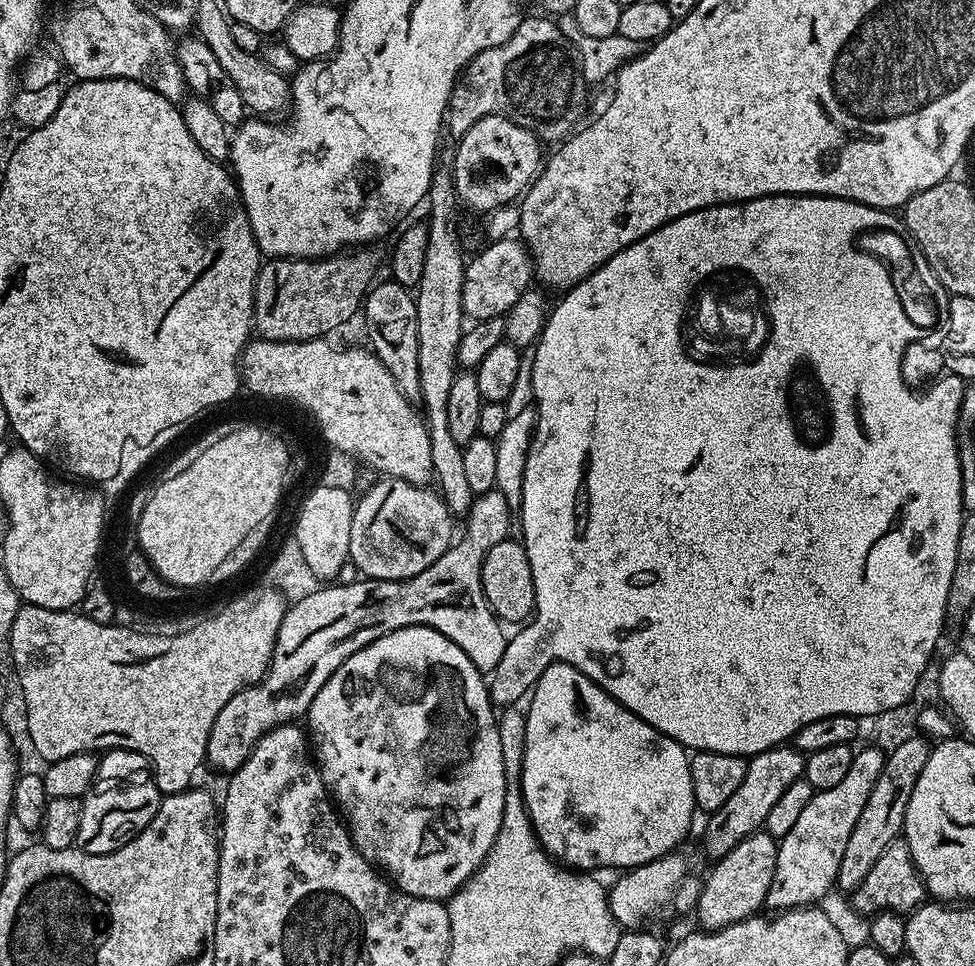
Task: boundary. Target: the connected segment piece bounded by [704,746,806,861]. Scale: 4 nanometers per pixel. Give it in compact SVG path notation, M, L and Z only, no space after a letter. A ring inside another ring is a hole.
M781 746L760 752L748 760L746 775L738 790L730 794L729 800L714 813L707 817L708 829L704 832L704 848L712 855L713 861L721 860L742 838L753 836L754 833L763 829L766 822L766 814L778 803L778 798L794 786L804 775L805 753L799 752L795 746Z

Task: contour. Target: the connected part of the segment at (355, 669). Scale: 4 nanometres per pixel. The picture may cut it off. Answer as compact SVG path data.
M406 626L402 630L394 630L370 642L370 646L350 654L350 658L346 658L346 662L342 662L342 666L334 670L326 686L318 690L314 702L308 708L306 728L314 745L314 756L318 761L320 776L346 821L354 846L373 866L386 874L387 879L400 891L414 898L447 901L480 869L486 854L490 854L490 846L494 846L494 838L498 838L508 783L504 777L502 742L498 742L498 716L492 711L494 705L489 685L474 666L474 662L470 662L468 655L458 646L454 646L450 638L426 626Z

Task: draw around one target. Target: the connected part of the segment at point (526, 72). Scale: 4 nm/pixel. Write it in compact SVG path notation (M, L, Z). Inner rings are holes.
M536 16L533 20L521 19L518 30L506 38L498 46L490 46L490 50L482 50L463 72L459 73L456 84L452 88L452 96L448 100L446 113L446 132L459 138L478 122L487 116L505 116L514 121L518 126L529 128L536 133L541 141L565 139L581 123L580 111L584 108L584 87L586 81L580 70L580 56L574 46L564 37L562 30L551 19L543 20Z

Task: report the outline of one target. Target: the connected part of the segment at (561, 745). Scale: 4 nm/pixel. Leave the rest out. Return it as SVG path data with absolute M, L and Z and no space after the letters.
M552 662L548 668L536 680L536 689L531 689L528 708L524 712L526 718L526 742L524 743L524 757L522 758L522 770L520 771L520 789L524 795L524 805L528 811L528 817L536 836L540 839L540 845L553 860L572 870L596 870L592 868L620 868L619 870L631 870L654 862L662 858L667 852L675 852L680 844L688 836L692 828L692 819L698 816L696 799L694 798L694 782L690 774L689 749L684 748L674 738L662 734L654 726L650 726L642 718L638 718L629 710L617 702L613 696L600 688L586 674L582 674L574 666L563 662Z

